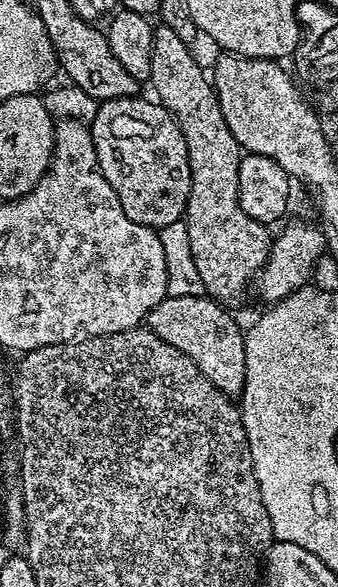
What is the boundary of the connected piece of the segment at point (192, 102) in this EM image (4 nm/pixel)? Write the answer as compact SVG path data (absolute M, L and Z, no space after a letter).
M159 24L154 30L152 39L152 71L148 82L149 88L154 88L153 96L174 114L176 123L184 135L184 143L188 147L188 163L190 164L190 194L186 204L184 220L188 229L191 244L192 259L200 271L205 292L219 303L234 301L246 288L251 288L252 282L266 266L270 254L272 233L267 226L256 219L244 215L238 205L238 176L240 163L244 156L242 146L236 143L232 131L228 131L228 123L224 123L224 111L220 111L218 96L214 90L211 78L202 70L200 62L194 58L191 46L172 27Z

